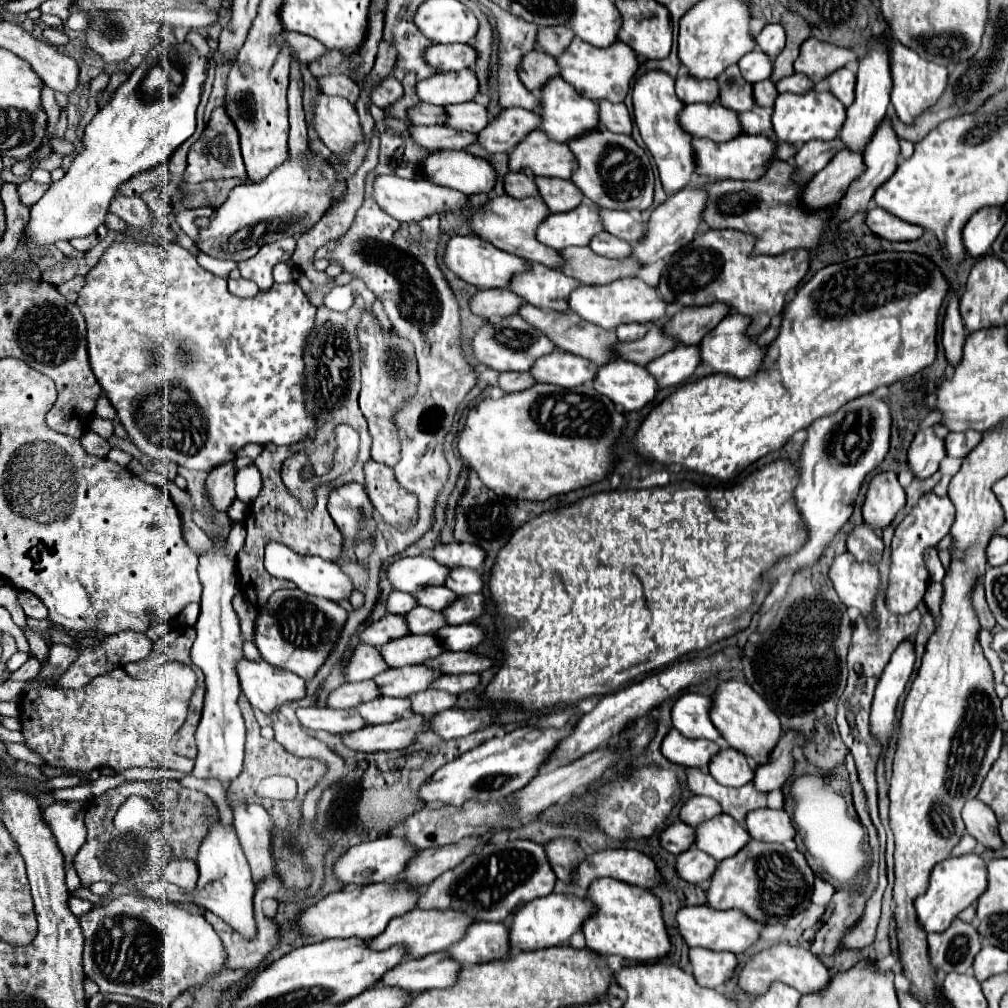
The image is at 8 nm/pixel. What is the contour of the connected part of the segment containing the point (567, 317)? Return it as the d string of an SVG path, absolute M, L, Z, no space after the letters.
M525 303L519 311L519 315L531 323L533 327L541 329L561 351L567 351L567 353L573 353L573 355L579 355L579 357L585 357L589 361L595 361L597 365L605 365L609 361L613 361L615 357L609 357L609 345L615 345L617 343L617 335L615 331L605 331L593 323L587 323L583 321L581 317L577 317L575 313L553 313L553 311L541 311L541 309L535 309L533 305Z

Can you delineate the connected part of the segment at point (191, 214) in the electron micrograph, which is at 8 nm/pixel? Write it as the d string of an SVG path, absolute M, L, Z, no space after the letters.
M201 207L201 209L189 209L181 211L177 214L176 221L181 229L189 236L195 243L199 239L199 229L193 225L193 219L199 215L213 215L215 207Z

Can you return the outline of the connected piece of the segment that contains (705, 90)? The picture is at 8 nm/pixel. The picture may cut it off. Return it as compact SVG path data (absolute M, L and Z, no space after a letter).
M683 75L675 81L675 93L683 103L711 103L719 97L719 85L717 79L693 81L693 77Z

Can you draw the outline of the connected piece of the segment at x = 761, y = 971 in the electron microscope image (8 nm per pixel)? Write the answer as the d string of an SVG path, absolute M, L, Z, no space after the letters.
M773 945L765 951L757 953L755 957L751 957L751 961L747 961L747 965L743 967L743 971L739 975L739 987L745 993L761 995L761 993L769 991L769 985L773 981L781 981L785 985L791 985L797 991L801 991L803 995L811 995L811 993L819 995L827 989L831 977L829 977L829 969L811 951L807 951L803 947L793 947L793 945Z

